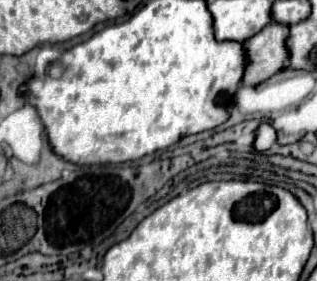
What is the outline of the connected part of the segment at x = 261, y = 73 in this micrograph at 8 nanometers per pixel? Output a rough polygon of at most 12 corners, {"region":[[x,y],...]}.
{"region":[[271,21],[245,41],[241,85],[287,67],[289,27]]}

